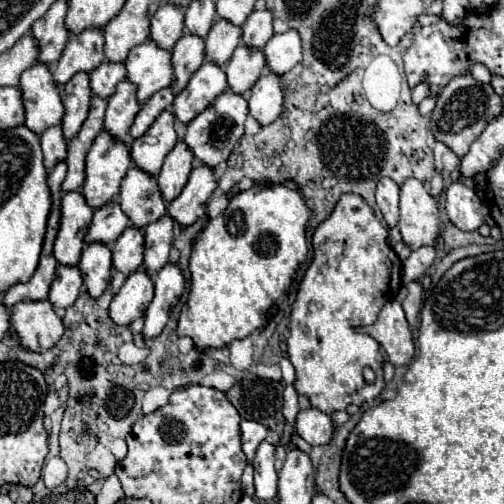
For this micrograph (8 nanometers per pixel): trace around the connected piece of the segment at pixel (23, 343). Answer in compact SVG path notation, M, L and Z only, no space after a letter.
M48 300L42 302L20 302L10 308L10 334L18 340L20 348L26 348L30 352L46 352L56 346L60 336L64 334L64 324L58 318L56 310Z

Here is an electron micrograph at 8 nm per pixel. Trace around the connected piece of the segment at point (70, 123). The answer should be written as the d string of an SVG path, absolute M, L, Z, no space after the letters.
M76 74L68 84L64 84L60 88L60 96L64 102L64 118L62 118L62 134L66 136L66 140L72 140L82 122L88 116L90 110L90 86L88 86L88 74Z

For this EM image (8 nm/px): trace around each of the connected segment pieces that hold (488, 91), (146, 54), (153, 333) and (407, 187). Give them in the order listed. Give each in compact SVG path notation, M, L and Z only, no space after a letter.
M470 74L454 76L436 98L436 108L430 116L430 132L434 140L446 144L458 158L462 158L470 144L482 134L486 124L502 112L502 100L494 94L490 84L478 84Z
M152 40L132 48L124 64L126 80L136 86L138 104L144 104L154 92L170 86L174 80L170 52L158 48Z
M166 264L154 278L154 298L146 308L146 320L142 336L144 340L156 338L170 316L170 310L178 304L184 292L184 278L176 264Z
M408 178L400 188L400 222L402 240L412 248L436 244L440 234L440 210L424 182Z

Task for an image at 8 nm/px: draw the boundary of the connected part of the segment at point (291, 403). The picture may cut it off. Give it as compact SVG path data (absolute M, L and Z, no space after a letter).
M294 386L284 388L284 408L282 408L282 412L284 412L284 418L290 424L294 424L294 418L298 414L298 394L296 394Z

